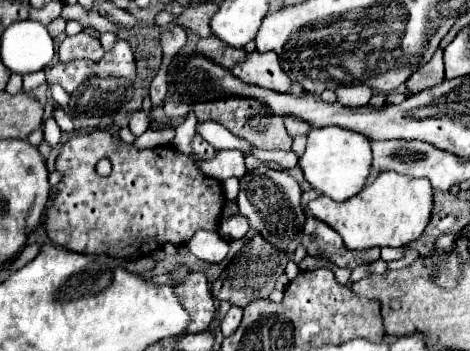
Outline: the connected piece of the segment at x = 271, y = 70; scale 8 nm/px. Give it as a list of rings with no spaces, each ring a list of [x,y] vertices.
[[[272,52],[246,54],[246,60],[240,66],[234,66],[232,74],[236,74],[236,78],[240,78],[242,82],[250,82],[250,84],[266,88],[266,90],[294,94],[294,96],[300,96],[304,92],[304,88],[298,82],[292,82],[284,74],[284,70],[278,64],[276,54],[272,54]]]

